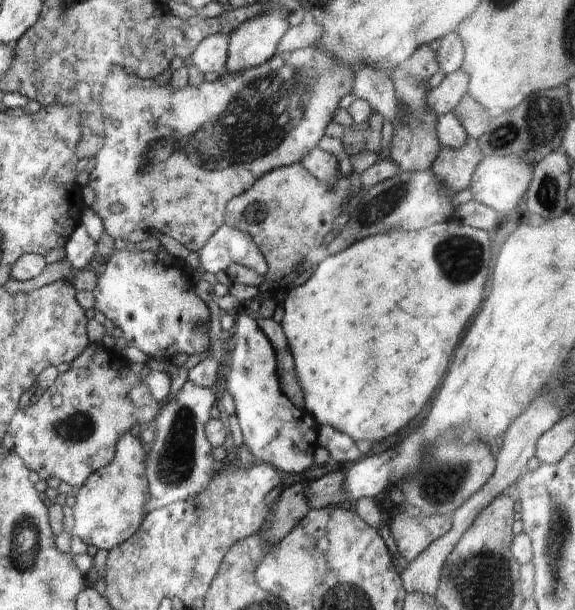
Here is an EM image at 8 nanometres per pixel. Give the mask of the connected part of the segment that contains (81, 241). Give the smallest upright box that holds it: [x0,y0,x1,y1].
[65,224,97,272]

